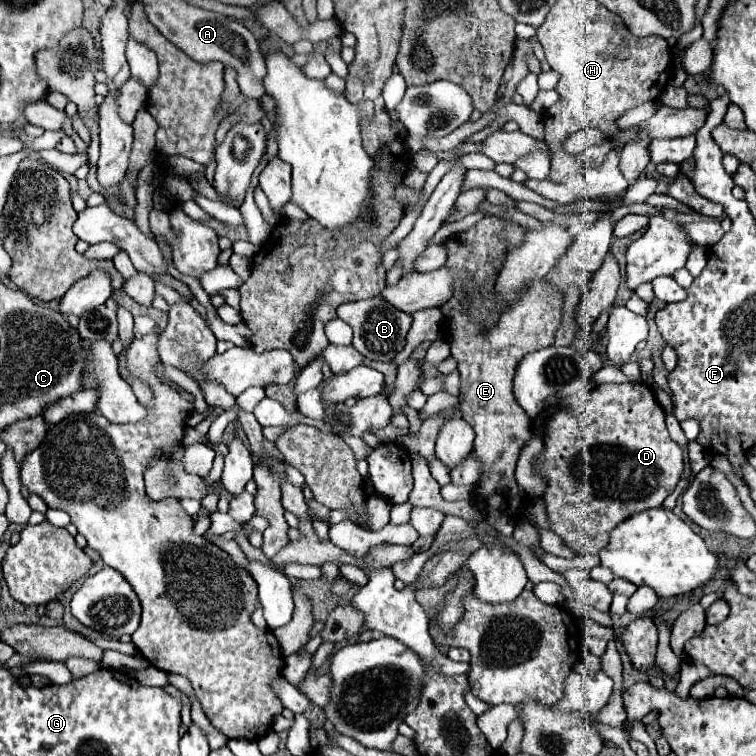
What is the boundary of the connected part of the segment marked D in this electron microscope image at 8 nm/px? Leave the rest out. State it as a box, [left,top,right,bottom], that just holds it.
[535,383,685,555]

